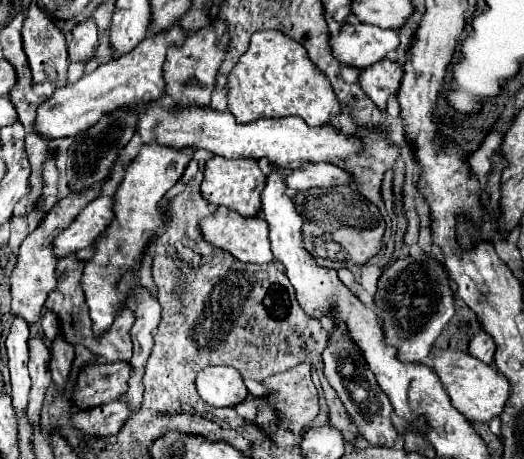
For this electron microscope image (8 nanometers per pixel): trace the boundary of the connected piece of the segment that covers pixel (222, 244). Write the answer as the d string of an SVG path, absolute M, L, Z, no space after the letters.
M219 207L213 215L201 219L199 229L201 229L201 235L205 235L209 245L229 251L239 261L245 261L245 263L271 263L273 261L273 255L269 249L269 237L267 237L269 227L261 215L253 219L245 219L227 207Z

